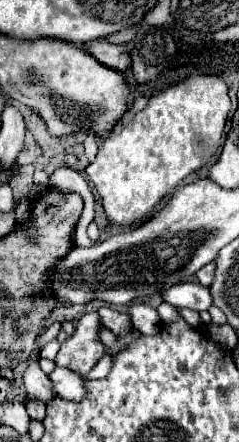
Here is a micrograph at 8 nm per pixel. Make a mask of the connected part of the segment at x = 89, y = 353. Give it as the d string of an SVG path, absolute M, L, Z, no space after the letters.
M86 313L76 323L74 333L62 343L56 355L56 365L74 373L88 373L104 355L104 345L98 341L100 327L98 313Z

